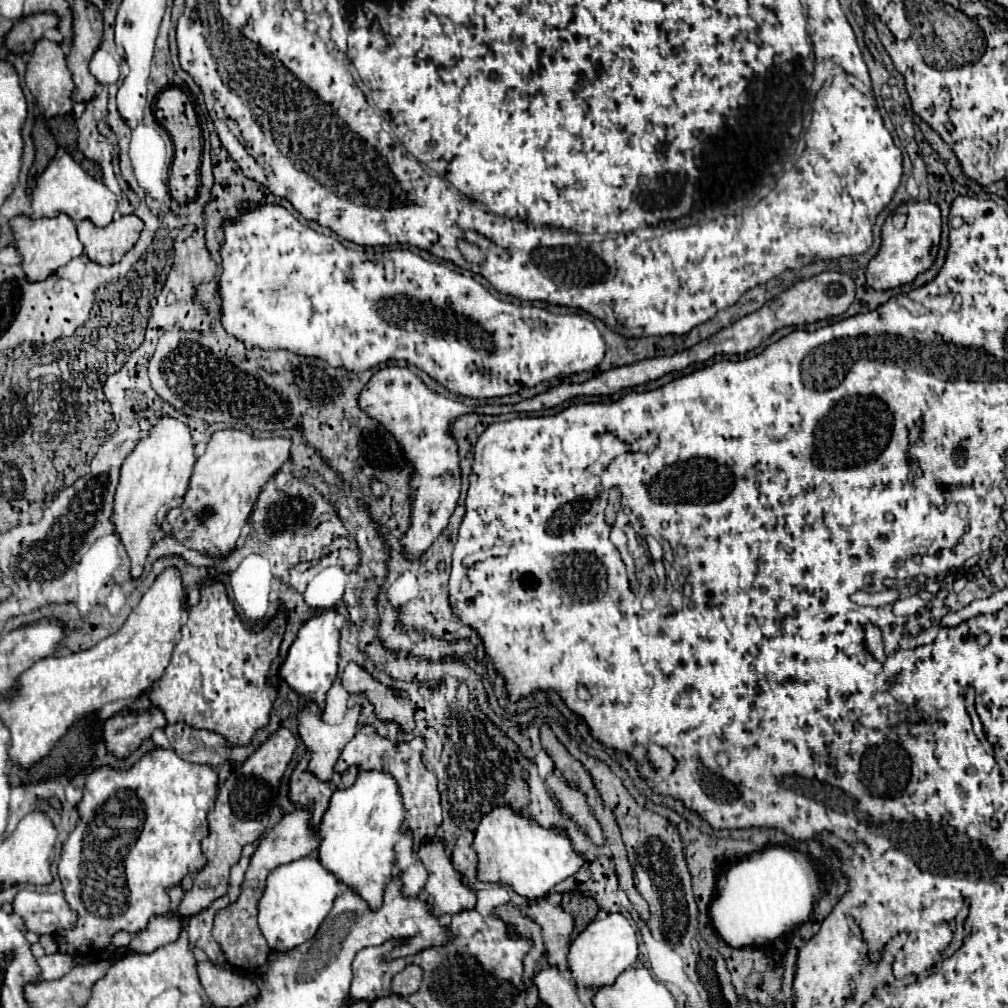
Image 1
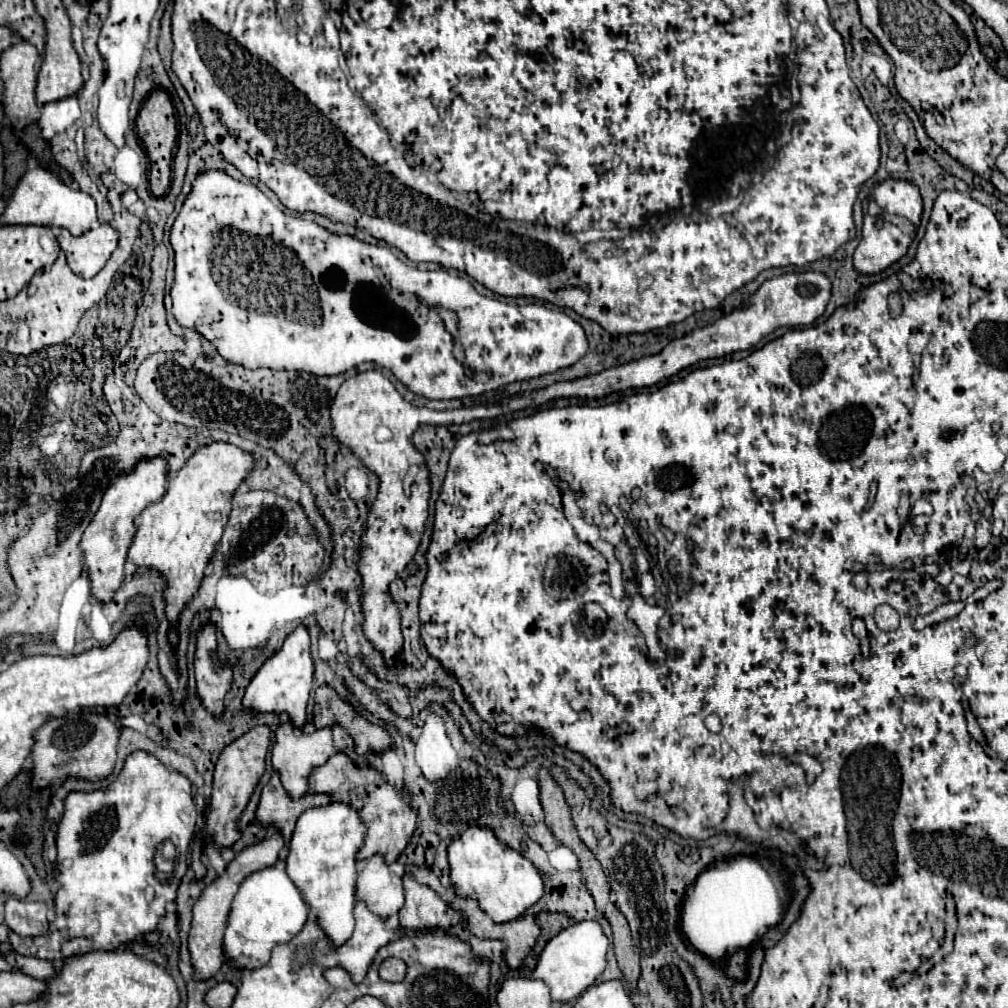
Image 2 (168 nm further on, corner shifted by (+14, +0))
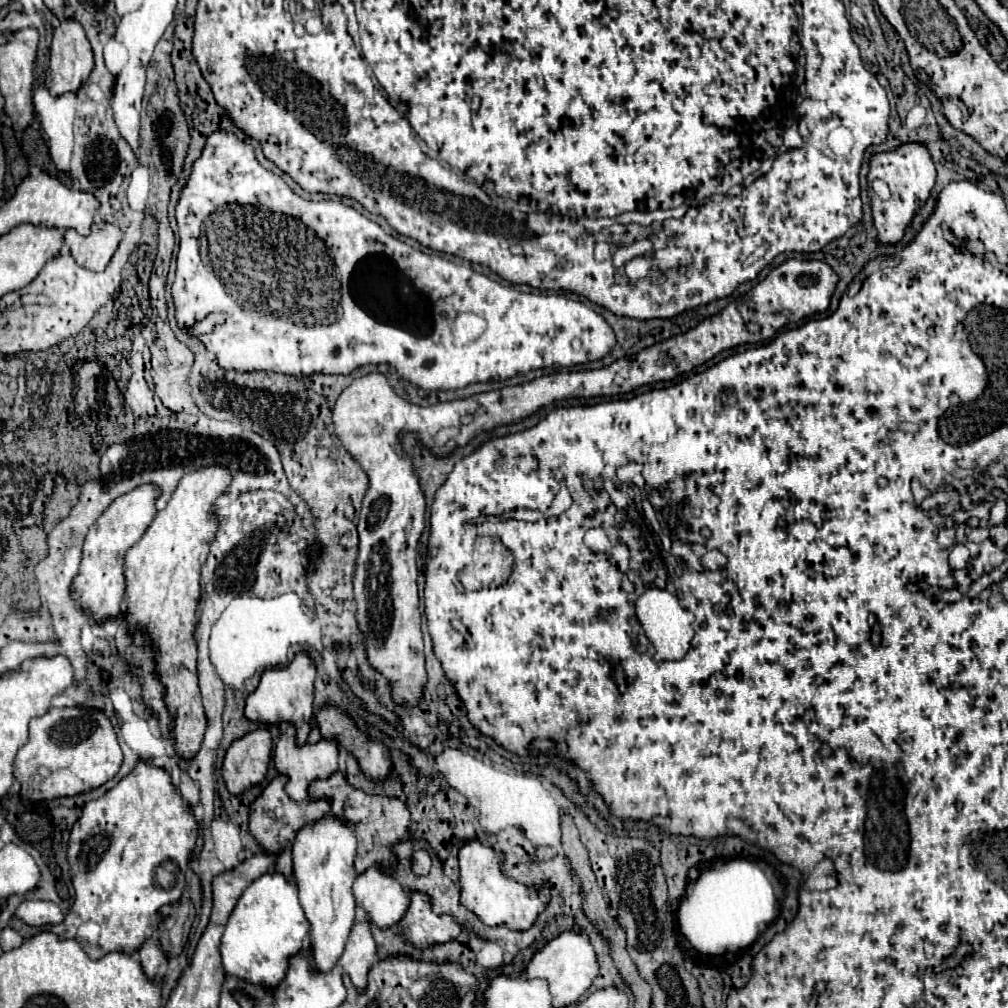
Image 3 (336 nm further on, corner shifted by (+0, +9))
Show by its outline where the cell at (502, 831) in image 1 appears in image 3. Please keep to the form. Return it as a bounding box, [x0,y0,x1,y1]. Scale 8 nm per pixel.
[459,838,551,930]

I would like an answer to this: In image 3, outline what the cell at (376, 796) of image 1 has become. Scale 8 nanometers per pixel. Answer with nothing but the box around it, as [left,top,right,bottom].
[293,814,357,972]

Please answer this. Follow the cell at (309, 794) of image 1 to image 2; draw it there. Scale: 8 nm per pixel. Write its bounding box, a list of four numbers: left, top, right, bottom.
[257,773,331,849]

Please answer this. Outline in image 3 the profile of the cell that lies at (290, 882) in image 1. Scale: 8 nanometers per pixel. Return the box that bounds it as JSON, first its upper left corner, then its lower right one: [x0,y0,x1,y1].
[221,870,311,988]

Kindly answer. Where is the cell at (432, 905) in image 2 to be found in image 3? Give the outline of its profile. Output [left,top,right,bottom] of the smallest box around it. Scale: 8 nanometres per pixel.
[397,892,461,946]

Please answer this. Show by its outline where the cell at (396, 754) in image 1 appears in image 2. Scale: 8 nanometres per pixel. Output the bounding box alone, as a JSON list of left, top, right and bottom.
[307,753,417,863]

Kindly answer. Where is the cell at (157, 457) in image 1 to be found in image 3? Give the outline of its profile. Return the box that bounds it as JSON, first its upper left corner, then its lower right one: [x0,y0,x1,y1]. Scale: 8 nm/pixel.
[73,482,159,620]

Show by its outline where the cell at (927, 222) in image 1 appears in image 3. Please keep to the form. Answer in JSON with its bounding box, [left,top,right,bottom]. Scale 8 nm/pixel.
[867,144,935,246]

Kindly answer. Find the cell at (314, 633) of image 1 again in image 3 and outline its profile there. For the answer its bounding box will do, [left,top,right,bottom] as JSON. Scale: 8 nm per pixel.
[245,652,315,744]

